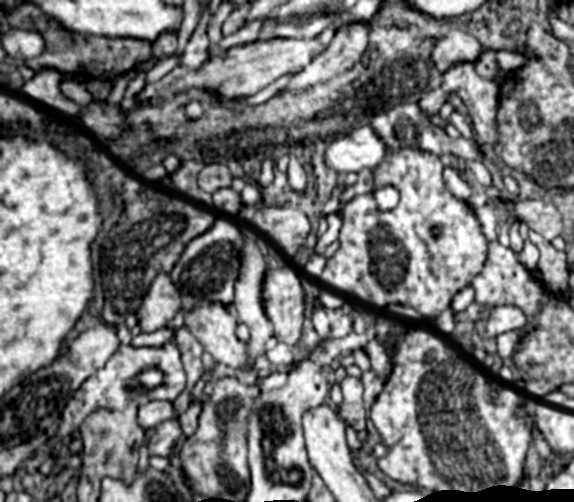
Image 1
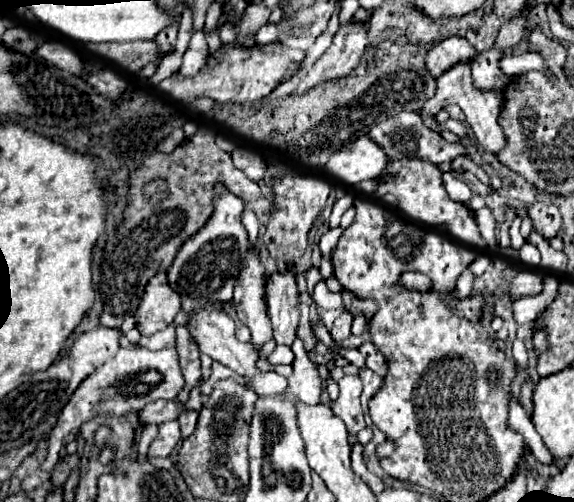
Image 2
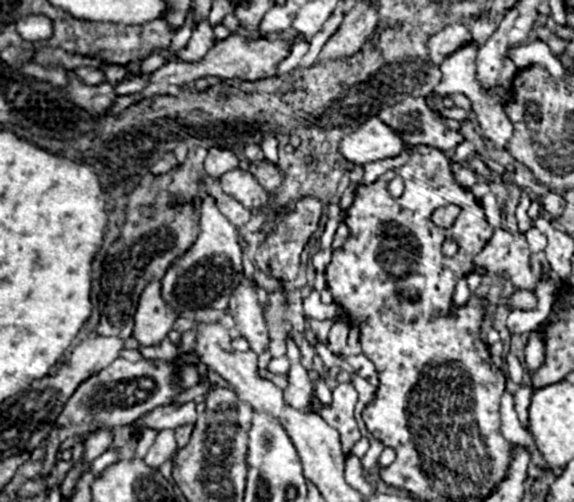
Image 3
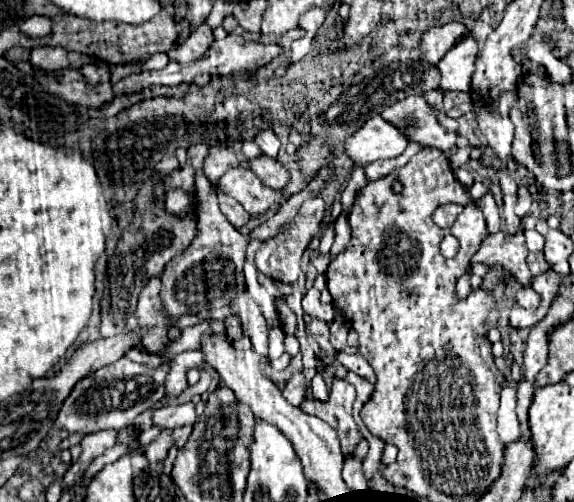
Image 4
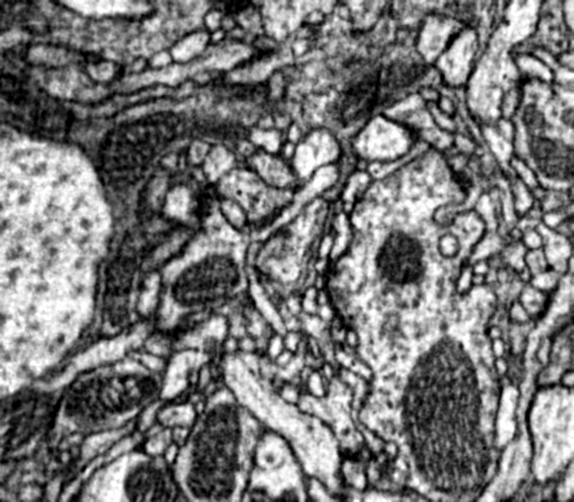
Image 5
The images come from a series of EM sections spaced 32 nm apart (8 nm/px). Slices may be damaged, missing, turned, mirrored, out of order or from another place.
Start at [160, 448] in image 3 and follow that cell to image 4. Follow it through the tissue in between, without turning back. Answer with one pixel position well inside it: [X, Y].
[157, 452]

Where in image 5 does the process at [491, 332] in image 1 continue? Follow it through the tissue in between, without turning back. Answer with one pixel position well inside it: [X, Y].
[534, 301]

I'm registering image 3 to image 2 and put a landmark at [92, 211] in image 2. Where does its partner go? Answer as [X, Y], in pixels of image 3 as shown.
[87, 223]

